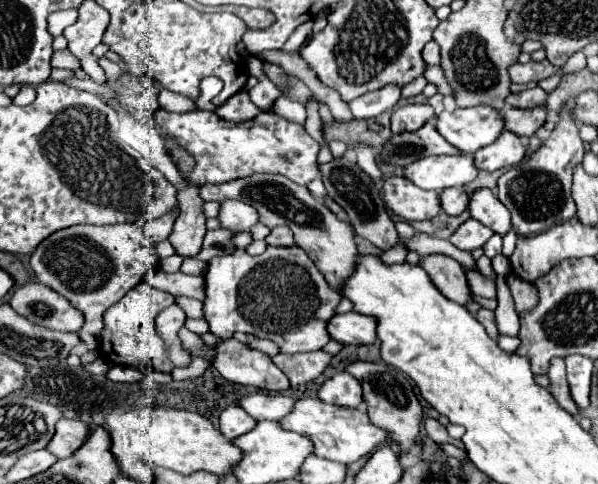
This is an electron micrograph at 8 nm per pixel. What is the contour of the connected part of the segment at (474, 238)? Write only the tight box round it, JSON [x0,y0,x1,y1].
[450,218,494,252]

